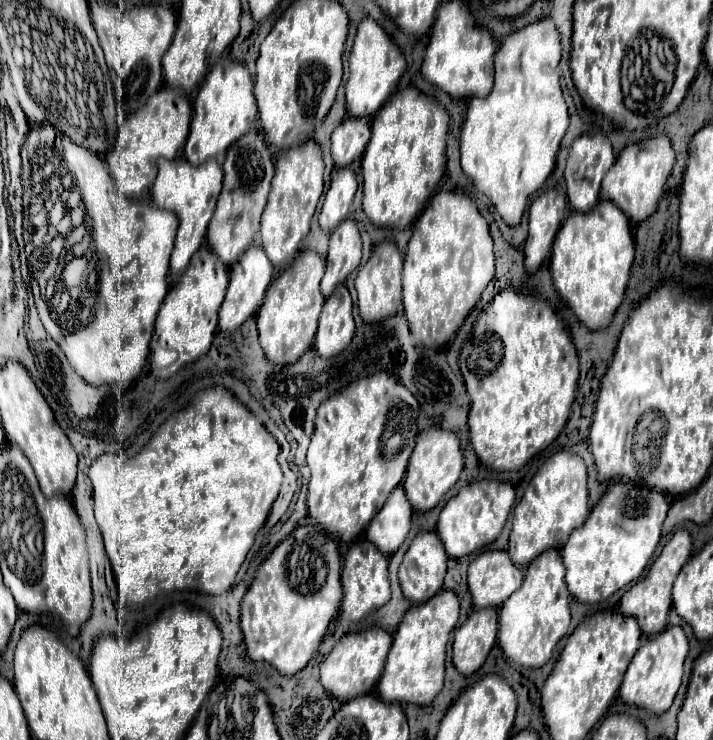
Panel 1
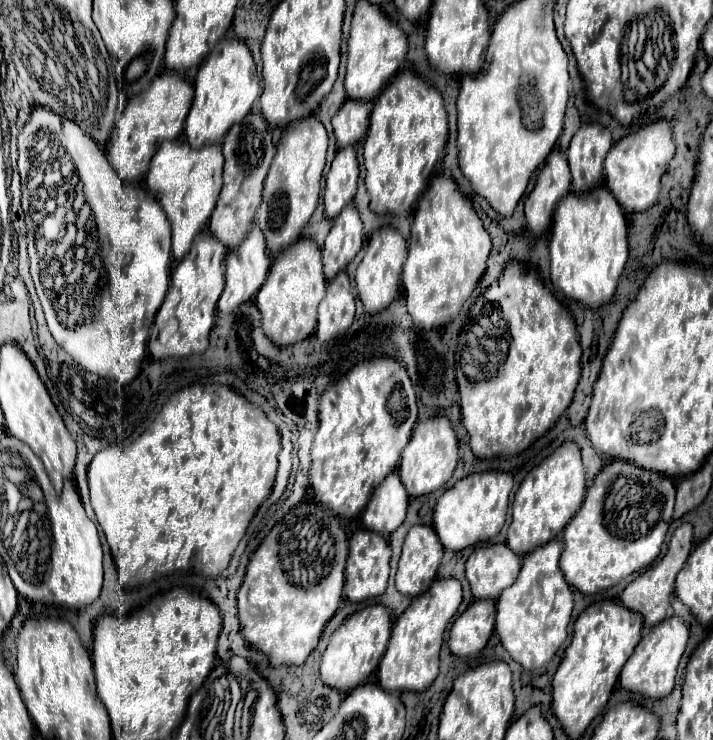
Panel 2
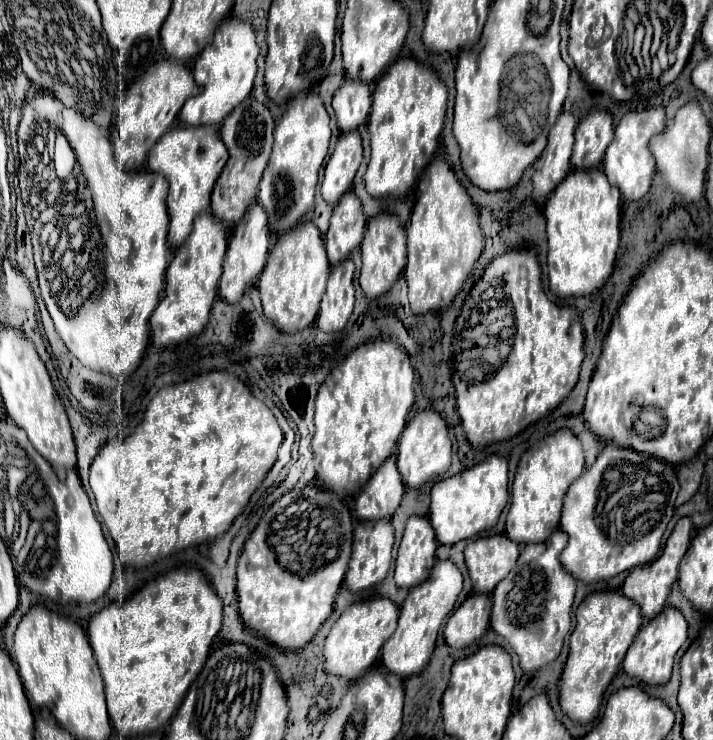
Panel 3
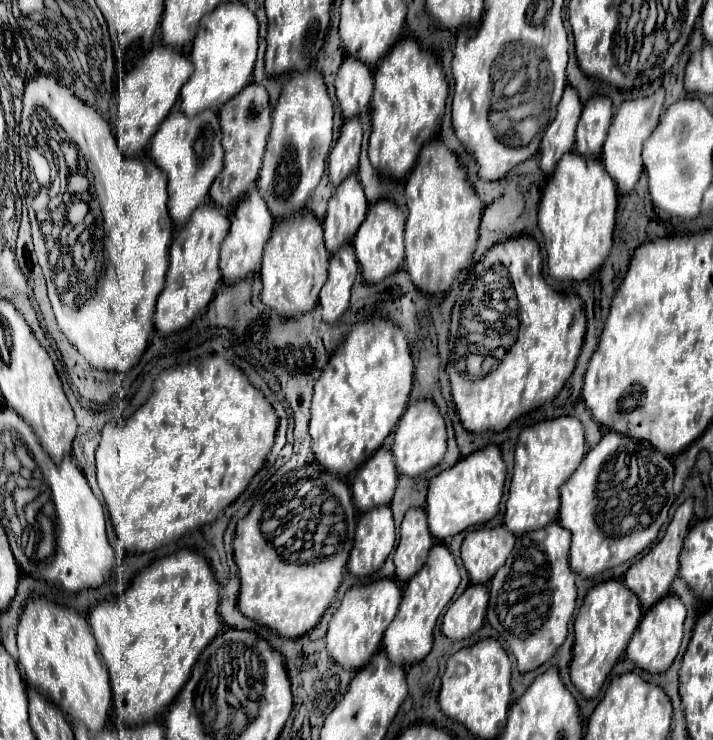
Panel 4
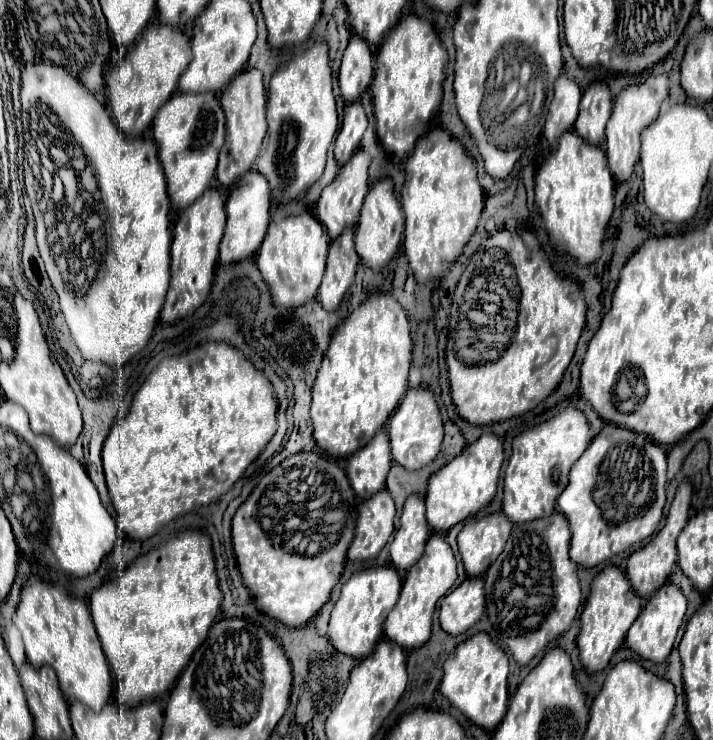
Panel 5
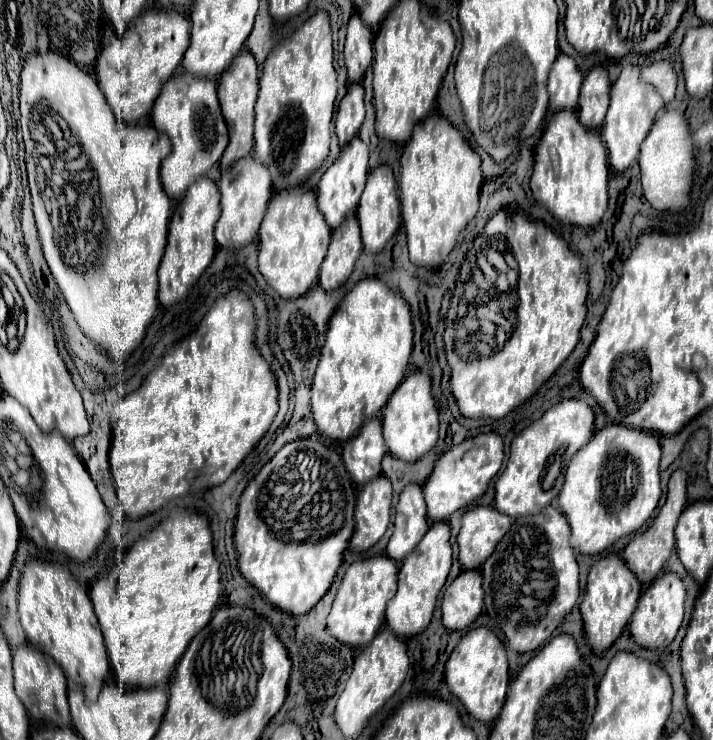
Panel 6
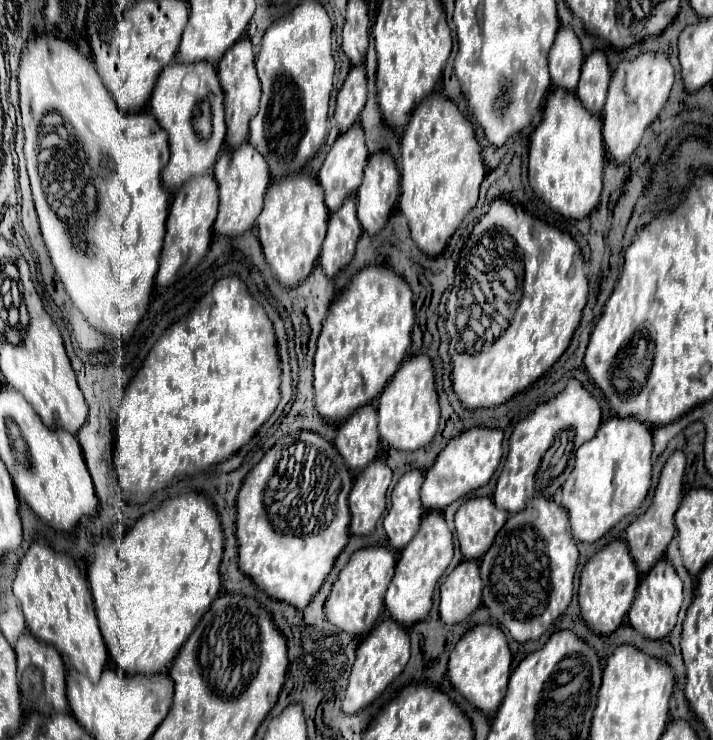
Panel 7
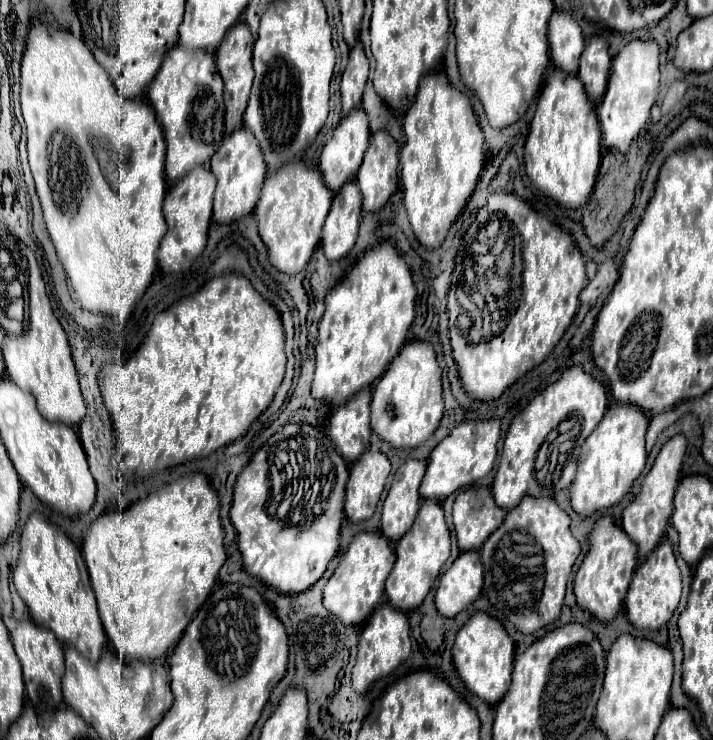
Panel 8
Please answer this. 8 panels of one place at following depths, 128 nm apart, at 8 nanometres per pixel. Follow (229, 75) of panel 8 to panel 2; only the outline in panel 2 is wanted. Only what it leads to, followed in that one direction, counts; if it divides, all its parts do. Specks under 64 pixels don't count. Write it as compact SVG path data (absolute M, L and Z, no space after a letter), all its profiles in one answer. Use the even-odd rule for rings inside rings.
M258 112L246 114L246 118L234 124L224 136L222 152L226 158L224 174L222 174L224 184L222 184L216 208L210 216L208 228L224 246L236 248L236 244L244 240L244 232L248 232L248 228L254 224L254 216L262 200L264 178L274 158L274 152L276 152L276 146L272 140L272 128L266 122L266 118Z

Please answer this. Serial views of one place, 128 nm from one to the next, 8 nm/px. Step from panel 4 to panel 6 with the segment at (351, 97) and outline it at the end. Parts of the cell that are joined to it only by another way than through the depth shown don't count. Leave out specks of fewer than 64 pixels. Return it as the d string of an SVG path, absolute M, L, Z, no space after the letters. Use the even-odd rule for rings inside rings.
M352 14L348 22L346 32L346 44L344 44L344 62L348 70L348 82L358 82L368 64L372 62L374 48L372 48L372 30L362 22L360 14Z

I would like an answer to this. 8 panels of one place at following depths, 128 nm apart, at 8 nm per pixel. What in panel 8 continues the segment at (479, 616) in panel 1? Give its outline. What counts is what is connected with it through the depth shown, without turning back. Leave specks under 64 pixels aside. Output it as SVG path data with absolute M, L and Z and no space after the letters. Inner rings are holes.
M474 550L462 552L452 566L440 576L436 590L436 608L442 616L452 618L472 604L482 590L482 560Z

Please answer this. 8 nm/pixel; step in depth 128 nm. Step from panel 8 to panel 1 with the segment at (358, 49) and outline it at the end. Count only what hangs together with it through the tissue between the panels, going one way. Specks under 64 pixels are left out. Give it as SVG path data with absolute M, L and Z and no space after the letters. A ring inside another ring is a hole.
M350 166L334 168L330 190L326 192L326 200L324 200L322 212L318 216L322 230L332 232L350 214L350 206L352 206L356 188L358 188L356 174Z

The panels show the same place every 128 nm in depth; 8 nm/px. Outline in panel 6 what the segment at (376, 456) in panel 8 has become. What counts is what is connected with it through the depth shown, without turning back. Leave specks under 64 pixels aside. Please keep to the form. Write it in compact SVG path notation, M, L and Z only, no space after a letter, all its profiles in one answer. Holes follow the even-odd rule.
M380 474L368 484L364 484L356 498L354 510L354 536L350 540L350 548L354 552L368 550L376 544L390 522L390 506L392 506L392 486L390 480Z

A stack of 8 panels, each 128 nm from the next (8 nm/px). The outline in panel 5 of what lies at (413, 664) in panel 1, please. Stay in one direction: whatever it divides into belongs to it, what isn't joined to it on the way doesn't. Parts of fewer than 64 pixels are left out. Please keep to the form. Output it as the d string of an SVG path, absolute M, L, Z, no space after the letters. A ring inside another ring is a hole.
M432 532L432 536L428 538L424 556L406 572L400 600L396 602L396 606L386 618L384 634L408 650L422 646L430 638L432 614L436 610L436 602L452 588L454 580L456 580L456 560L454 560L452 548L448 546L442 532Z

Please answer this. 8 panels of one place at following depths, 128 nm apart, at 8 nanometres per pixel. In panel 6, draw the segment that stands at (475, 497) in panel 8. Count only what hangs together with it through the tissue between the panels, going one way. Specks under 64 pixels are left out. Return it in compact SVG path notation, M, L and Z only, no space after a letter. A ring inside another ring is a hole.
M472 506L462 516L458 534L460 564L464 570L478 570L508 532L512 518L492 506Z

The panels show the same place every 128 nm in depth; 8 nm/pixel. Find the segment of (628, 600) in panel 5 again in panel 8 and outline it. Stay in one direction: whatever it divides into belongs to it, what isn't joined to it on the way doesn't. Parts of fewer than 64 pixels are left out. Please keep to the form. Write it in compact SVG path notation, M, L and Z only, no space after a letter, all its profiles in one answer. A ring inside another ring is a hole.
M600 516L590 530L588 552L574 576L574 596L578 606L582 610L592 612L602 622L612 620L622 610L622 602L636 564L636 544L628 540L628 534L624 534L622 528L618 528L610 516Z

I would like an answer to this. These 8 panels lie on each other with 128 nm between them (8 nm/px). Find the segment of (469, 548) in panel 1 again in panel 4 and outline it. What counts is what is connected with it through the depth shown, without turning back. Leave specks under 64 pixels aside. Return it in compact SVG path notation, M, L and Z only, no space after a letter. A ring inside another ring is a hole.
M494 444L474 450L470 456L458 460L452 468L436 474L428 484L428 498L426 498L428 528L432 536L446 542L454 534L474 524L484 524L492 520L498 512L504 482L506 482L506 466L500 448Z

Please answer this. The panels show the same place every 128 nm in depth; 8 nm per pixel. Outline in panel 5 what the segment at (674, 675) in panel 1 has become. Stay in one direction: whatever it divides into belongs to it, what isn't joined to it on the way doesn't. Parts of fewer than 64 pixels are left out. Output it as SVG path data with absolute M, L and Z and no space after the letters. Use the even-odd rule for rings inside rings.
M670 580L658 588L650 600L646 602L644 610L640 612L640 616L636 618L636 622L630 626L628 634L626 634L626 644L638 652L640 656L644 656L646 660L652 660L652 662L664 662L666 656L670 654L672 650L672 644L676 640L676 634L678 634L678 628L682 624L682 618L684 618L684 612L686 612L686 598L680 590L680 586L672 584Z

